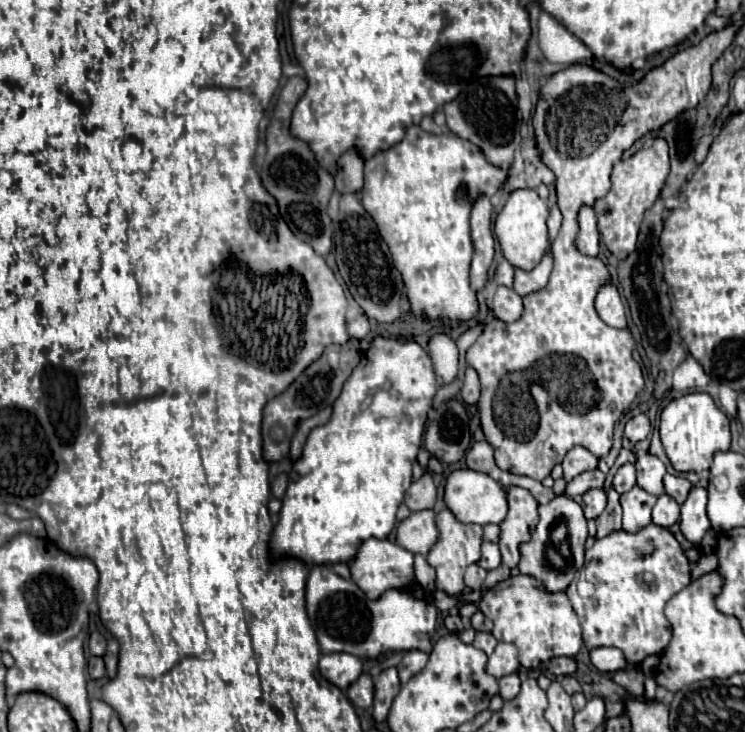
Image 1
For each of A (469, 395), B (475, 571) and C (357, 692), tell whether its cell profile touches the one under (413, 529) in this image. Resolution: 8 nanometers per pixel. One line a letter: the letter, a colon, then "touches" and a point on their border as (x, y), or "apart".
A: apart
B: apart
C: apart

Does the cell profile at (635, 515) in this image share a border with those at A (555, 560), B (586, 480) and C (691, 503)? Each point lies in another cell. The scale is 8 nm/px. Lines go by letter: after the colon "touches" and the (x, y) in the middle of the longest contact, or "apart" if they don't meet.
A: apart
B: apart
C: apart

